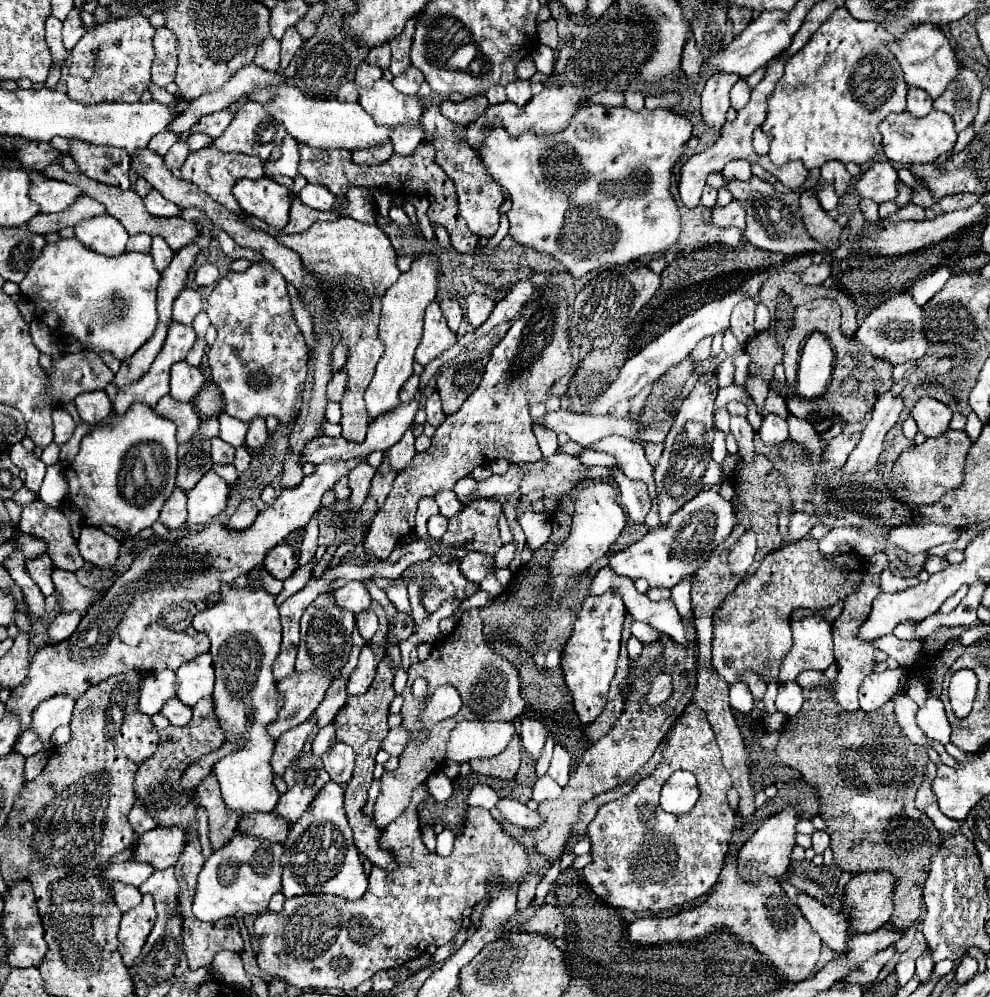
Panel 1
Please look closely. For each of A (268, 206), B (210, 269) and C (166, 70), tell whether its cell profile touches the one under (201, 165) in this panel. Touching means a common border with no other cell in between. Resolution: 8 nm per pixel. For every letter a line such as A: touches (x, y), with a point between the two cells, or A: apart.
A: touches (235, 183)
B: apart
C: apart

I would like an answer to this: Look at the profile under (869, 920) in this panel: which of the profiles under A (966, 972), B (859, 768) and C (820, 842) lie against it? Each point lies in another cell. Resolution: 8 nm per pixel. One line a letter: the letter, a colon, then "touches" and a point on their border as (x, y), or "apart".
A: apart
B: touches (892, 888)
C: apart

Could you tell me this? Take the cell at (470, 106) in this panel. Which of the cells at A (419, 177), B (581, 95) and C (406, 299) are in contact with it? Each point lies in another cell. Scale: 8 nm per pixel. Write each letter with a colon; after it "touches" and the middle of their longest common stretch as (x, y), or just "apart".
A: apart
B: touches (479, 117)
C: apart

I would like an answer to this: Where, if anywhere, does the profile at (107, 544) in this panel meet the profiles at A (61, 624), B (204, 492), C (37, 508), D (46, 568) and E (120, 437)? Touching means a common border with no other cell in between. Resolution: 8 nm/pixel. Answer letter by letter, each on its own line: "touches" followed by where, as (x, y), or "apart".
A: apart
B: apart
C: touches (79, 552)
D: apart
E: touches (91, 525)

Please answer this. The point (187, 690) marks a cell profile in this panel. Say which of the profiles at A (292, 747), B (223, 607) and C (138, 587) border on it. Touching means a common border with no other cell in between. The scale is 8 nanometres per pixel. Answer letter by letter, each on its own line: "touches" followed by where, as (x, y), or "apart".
A: apart
B: touches (214, 673)
C: touches (191, 659)

